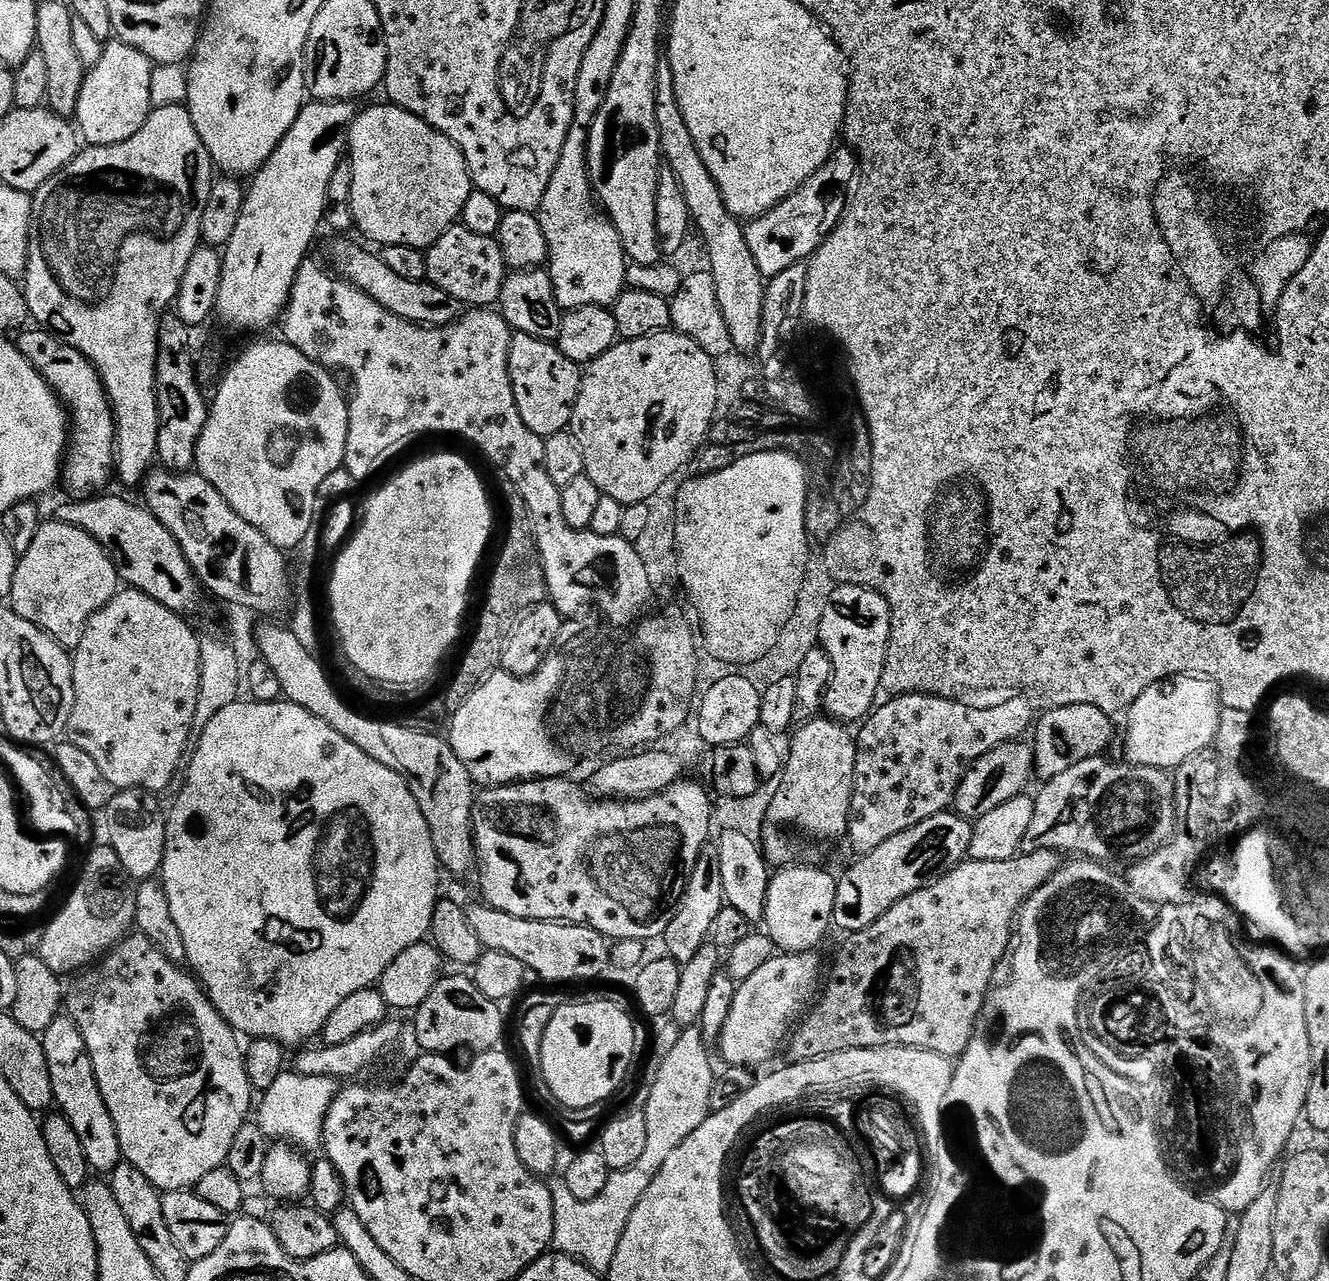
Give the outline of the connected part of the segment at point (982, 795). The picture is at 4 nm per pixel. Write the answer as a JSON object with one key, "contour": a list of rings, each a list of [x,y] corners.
{"contour":[[[1009,742],[990,750],[990,754],[982,754],[972,763],[972,767],[962,778],[956,791],[955,811],[966,820],[973,822],[982,814],[990,814],[990,810],[1002,806],[1002,802],[1010,802],[1010,798],[1025,795],[1027,786],[1034,780],[1036,771],[1036,753],[1031,743]]]}

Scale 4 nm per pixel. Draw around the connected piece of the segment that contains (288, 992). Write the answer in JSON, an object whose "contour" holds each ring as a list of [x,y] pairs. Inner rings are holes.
{"contour":[[[283,698],[269,704],[247,703],[237,702],[226,706],[224,710],[215,714],[214,720],[206,726],[205,734],[202,735],[202,742],[199,743],[194,760],[190,765],[185,789],[182,790],[182,794],[178,795],[173,814],[166,819],[164,830],[164,837],[166,838],[164,865],[160,867],[159,875],[162,877],[162,883],[166,890],[166,898],[170,898],[170,915],[172,915],[174,922],[178,925],[178,930],[182,934],[182,943],[186,946],[187,967],[191,969],[197,981],[202,985],[204,991],[207,992],[209,1000],[211,1000],[218,1010],[220,1017],[231,1028],[236,1029],[237,1033],[243,1034],[245,1037],[248,1035],[248,1038],[272,1039],[283,1046],[289,1046],[289,1044],[304,1046],[309,1042],[315,1041],[312,1039],[315,1036],[317,1039],[323,1033],[326,1026],[326,1018],[330,1018],[330,1014],[334,1014],[334,1009],[341,1002],[346,998],[350,998],[350,994],[358,994],[358,990],[379,985],[386,966],[390,966],[390,962],[394,962],[394,958],[398,958],[398,954],[402,954],[402,950],[421,943],[431,933],[434,906],[436,905],[436,901],[441,899],[442,896],[442,892],[440,892],[442,869],[440,859],[436,853],[436,847],[434,846],[434,838],[432,837],[430,826],[418,806],[418,798],[414,798],[408,781],[403,776],[399,776],[394,770],[390,770],[390,766],[382,766],[382,762],[374,762],[374,758],[362,754],[362,750],[358,750],[358,746],[354,746],[354,742],[342,738],[342,734],[338,734],[338,730],[334,730],[334,726],[326,726],[326,722],[322,722],[322,718],[314,718],[314,714],[310,714],[310,710],[302,710],[302,706],[294,706],[290,701]]]}

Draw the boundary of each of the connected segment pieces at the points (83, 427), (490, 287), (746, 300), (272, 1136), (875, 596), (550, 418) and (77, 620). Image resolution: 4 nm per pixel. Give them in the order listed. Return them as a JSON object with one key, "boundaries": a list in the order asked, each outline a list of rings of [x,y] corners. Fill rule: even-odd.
{"boundaries":[[[[24,330],[15,337],[14,343],[20,349],[20,353],[42,374],[46,383],[55,390],[60,401],[65,404],[70,417],[70,443],[66,453],[64,467],[62,469],[63,487],[68,487],[72,491],[71,495],[76,498],[87,498],[105,491],[104,488],[111,480],[114,480],[114,469],[116,467],[116,419],[112,416],[112,403],[108,400],[108,395],[104,389],[102,378],[98,370],[88,361],[88,359],[74,346],[62,342],[51,332],[35,330],[28,332]]],[[[457,222],[434,242],[426,252],[428,283],[446,290],[450,298],[458,298],[462,306],[475,310],[495,305],[502,294],[504,279],[510,274],[504,261],[502,246],[496,236],[474,234],[463,222]]],[[[662,58],[658,66],[655,113],[658,119],[661,155],[667,167],[674,170],[686,196],[693,225],[699,230],[697,233],[703,243],[707,261],[710,260],[708,268],[716,284],[720,310],[728,325],[734,349],[742,354],[750,354],[756,346],[761,345],[762,341],[766,278],[758,270],[754,254],[751,253],[749,243],[746,242],[743,223],[739,217],[730,214],[713,175],[710,174],[701,154],[698,153],[697,146],[694,145],[694,138],[686,127],[681,106],[677,102],[674,74],[666,58]]],[[[284,1070],[274,1084],[262,1092],[254,1112],[255,1123],[272,1142],[287,1142],[305,1153],[319,1149],[324,1143],[326,1114],[338,1091],[337,1081],[331,1076],[307,1076],[295,1070]]],[[[841,584],[834,590],[830,602],[826,606],[826,614],[822,614],[820,627],[819,647],[823,648],[826,655],[832,660],[832,681],[828,684],[824,695],[823,707],[827,715],[833,720],[849,722],[848,720],[863,721],[877,707],[876,695],[881,695],[882,674],[888,657],[888,639],[892,633],[892,611],[882,598],[880,592],[873,588],[858,586],[857,584]]],[[[518,332],[510,342],[508,369],[514,402],[518,402],[518,414],[522,414],[522,422],[526,422],[534,434],[542,437],[569,431],[574,406],[578,402],[581,365],[570,362],[570,358],[566,358],[566,354],[562,354],[553,341],[539,340],[530,334]]],[[[55,518],[49,520],[49,524],[48,521],[41,523],[30,548],[18,556],[10,607],[26,618],[26,622],[36,624],[44,632],[50,633],[64,648],[75,650],[82,642],[82,634],[87,630],[92,615],[116,597],[122,581],[111,558],[98,542],[94,542],[94,538],[90,538],[90,534],[75,526],[61,524]]]]}

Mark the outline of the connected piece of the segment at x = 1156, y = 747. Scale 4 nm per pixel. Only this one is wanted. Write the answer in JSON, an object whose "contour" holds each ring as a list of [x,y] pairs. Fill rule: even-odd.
{"contour":[[[1178,676],[1171,682],[1150,686],[1127,709],[1128,737],[1124,740],[1127,763],[1176,770],[1199,752],[1213,747],[1222,705],[1220,689],[1202,676]]]}

